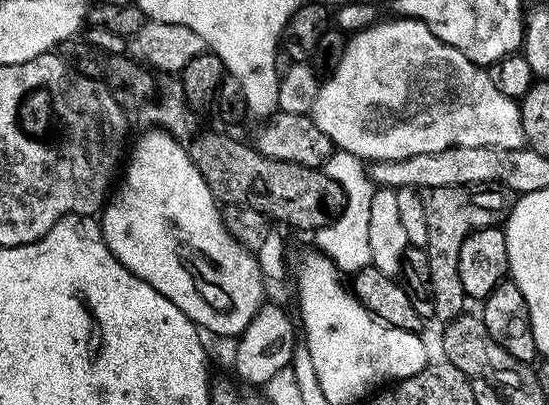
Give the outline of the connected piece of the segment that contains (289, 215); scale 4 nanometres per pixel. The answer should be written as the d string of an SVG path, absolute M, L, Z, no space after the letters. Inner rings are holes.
M204 130L189 143L193 165L205 177L216 200L223 205L257 209L268 220L284 219L295 227L318 229L329 226L343 211L346 194L341 185L321 169L277 161L265 157L254 146L242 143L231 135Z

